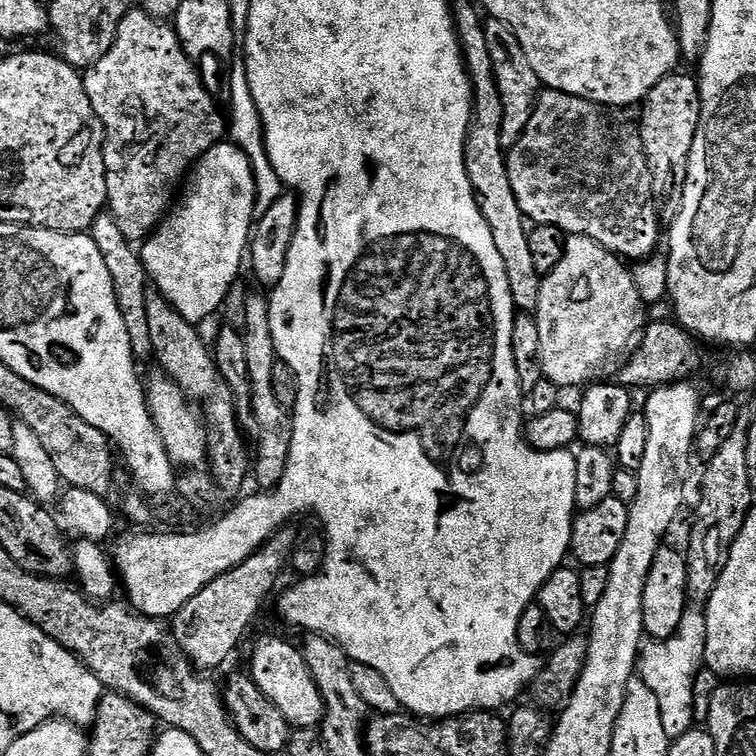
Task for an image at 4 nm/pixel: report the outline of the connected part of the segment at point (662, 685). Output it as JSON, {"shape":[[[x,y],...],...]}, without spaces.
{"shape":[[[696,610],[685,611],[682,622],[678,630],[670,638],[665,640],[652,640],[641,647],[638,657],[638,676],[644,684],[658,698],[658,706],[662,714],[664,729],[668,735],[669,741],[677,740],[683,732],[689,731],[693,727],[692,719],[696,712],[692,707],[696,704],[696,675],[704,664],[704,616],[701,613],[692,612]]]}

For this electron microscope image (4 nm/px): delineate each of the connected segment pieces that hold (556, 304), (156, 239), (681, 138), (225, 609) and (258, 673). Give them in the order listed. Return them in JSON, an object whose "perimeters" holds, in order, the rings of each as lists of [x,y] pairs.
{"perimeters":[[[[569,235],[562,262],[558,262],[558,266],[541,279],[540,304],[534,313],[540,343],[540,365],[544,379],[554,382],[559,389],[579,389],[587,385],[593,379],[592,371],[602,367],[615,352],[622,351],[624,347],[627,349],[645,327],[646,305],[635,288],[631,271],[624,266],[623,259],[608,252],[598,242],[584,236]]],[[[231,142],[216,144],[202,159],[192,165],[170,211],[160,221],[158,230],[153,231],[139,249],[140,261],[148,273],[149,281],[168,301],[183,320],[199,325],[200,320],[219,313],[224,306],[226,294],[237,283],[240,267],[245,267],[248,242],[254,227],[256,211],[256,179],[252,174],[253,161],[240,147]]],[[[673,74],[662,78],[648,99],[643,101],[644,113],[640,116],[640,136],[645,145],[661,144],[660,164],[669,168],[676,178],[683,178],[688,172],[688,159],[696,131],[700,125],[700,85],[697,77]]],[[[285,526],[263,547],[250,554],[240,565],[228,573],[214,578],[209,585],[188,602],[170,620],[170,635],[185,660],[197,670],[220,668],[240,644],[244,631],[260,612],[260,603],[272,592],[280,571],[289,563],[297,533]]],[[[264,636],[252,648],[252,681],[288,720],[293,729],[316,728],[324,719],[324,699],[310,674],[304,653],[276,636]]]]}

